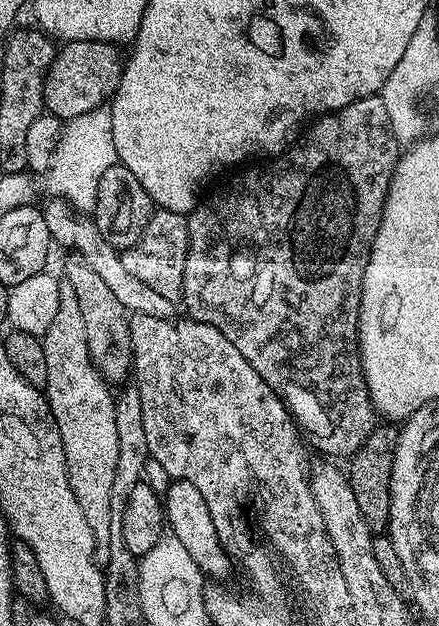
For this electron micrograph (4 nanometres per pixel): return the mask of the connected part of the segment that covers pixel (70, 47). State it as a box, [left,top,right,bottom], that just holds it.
[43,41,124,121]

